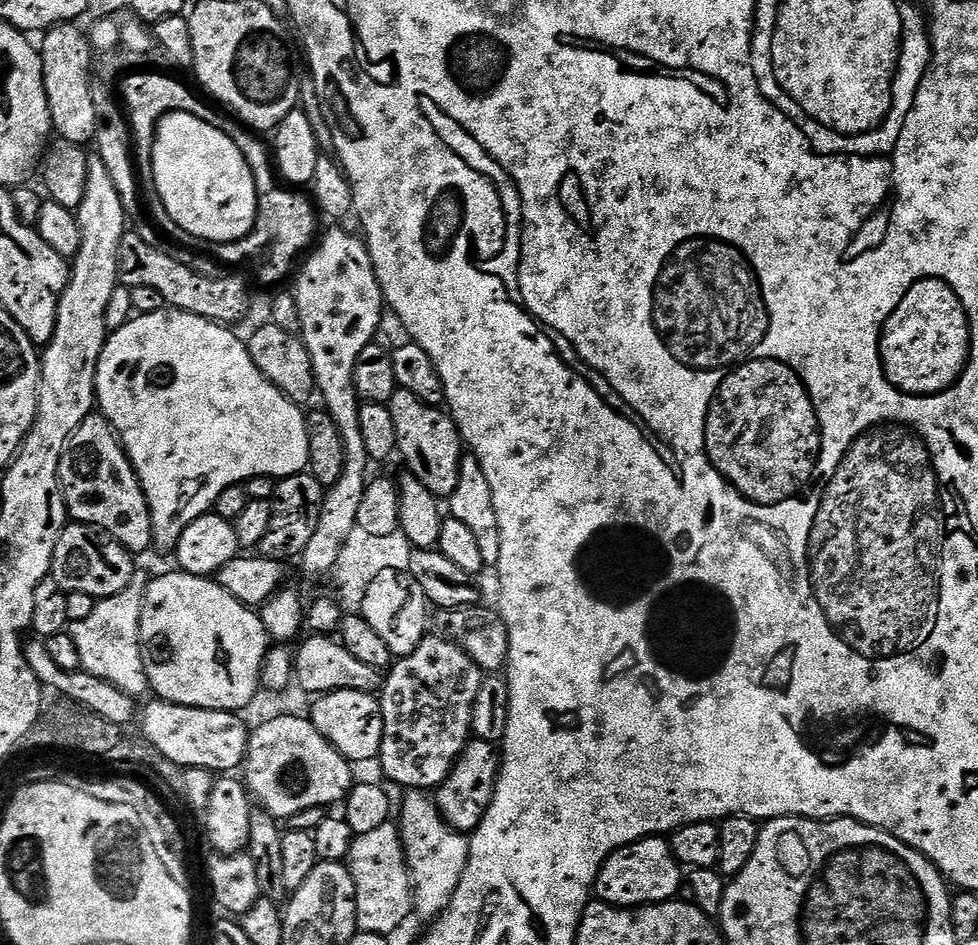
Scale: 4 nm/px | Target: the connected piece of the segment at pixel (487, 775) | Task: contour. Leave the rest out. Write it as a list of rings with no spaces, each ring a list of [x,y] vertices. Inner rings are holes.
[[[469,739],[468,745],[464,747],[463,756],[456,761],[451,774],[434,792],[436,808],[443,820],[456,832],[475,832],[494,798],[499,773],[500,752],[497,745],[491,740]]]

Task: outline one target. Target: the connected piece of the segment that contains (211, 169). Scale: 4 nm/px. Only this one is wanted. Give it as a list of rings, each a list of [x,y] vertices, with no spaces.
[[[170,112],[158,122],[152,147],[154,182],[166,206],[166,214],[193,236],[197,242],[209,240],[212,246],[229,244],[250,234],[256,221],[256,176],[246,162],[244,152],[220,128],[189,112]]]

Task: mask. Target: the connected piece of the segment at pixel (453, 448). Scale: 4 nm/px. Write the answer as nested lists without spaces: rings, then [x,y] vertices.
[[[396,389],[394,398],[387,404],[390,410],[390,418],[394,418],[394,430],[398,430],[398,449],[399,459],[404,459],[408,463],[407,471],[418,478],[418,482],[422,482],[422,486],[426,486],[426,490],[430,490],[438,498],[450,498],[454,494],[454,486],[458,486],[458,474],[460,473],[460,458],[465,455],[466,445],[460,439],[460,432],[456,428],[456,422],[451,415],[443,407],[435,404],[427,404],[418,398],[414,398],[414,394],[410,394],[410,390]]]

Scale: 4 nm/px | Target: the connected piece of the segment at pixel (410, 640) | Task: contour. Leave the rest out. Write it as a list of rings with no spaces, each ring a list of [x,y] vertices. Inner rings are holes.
[[[389,568],[381,571],[378,577],[373,580],[372,584],[366,590],[364,596],[363,608],[361,615],[367,622],[378,632],[382,640],[386,642],[389,650],[395,657],[409,656],[414,649],[424,640],[427,635],[426,620],[430,618],[430,604],[426,599],[425,592],[418,580],[409,572],[409,570],[396,570]]]

